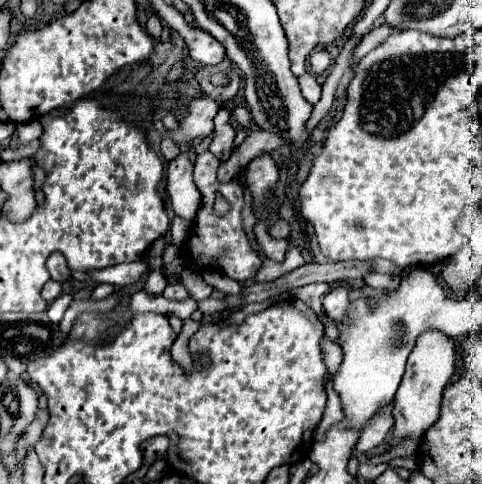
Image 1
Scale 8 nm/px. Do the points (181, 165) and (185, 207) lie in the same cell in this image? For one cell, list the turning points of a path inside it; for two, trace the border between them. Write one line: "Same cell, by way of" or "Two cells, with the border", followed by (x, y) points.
Same cell, by way of (188, 172)

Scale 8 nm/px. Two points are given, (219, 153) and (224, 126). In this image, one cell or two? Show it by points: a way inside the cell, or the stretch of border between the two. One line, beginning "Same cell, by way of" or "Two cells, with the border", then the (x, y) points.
Same cell, by way of (219, 138)

